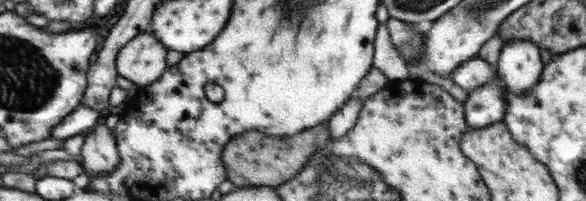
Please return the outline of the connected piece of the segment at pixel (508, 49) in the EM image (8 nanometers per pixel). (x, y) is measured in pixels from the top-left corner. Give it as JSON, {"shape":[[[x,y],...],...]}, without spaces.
{"shape":[[[526,40],[504,42],[494,67],[505,88],[517,94],[530,91],[543,71],[537,45]]]}

